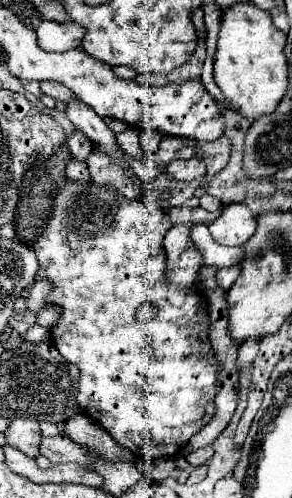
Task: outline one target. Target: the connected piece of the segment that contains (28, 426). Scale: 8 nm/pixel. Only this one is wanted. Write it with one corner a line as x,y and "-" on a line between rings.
11,419
7,431
3,433
7,439
7,445
23,451
29,457
37,457
37,443
41,439
41,431
39,431
39,423
35,419

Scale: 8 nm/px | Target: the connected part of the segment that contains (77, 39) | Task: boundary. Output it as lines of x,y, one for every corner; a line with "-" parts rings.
41,21
35,29
37,43
43,51
69,51
79,47
85,29
77,23
55,23
55,21

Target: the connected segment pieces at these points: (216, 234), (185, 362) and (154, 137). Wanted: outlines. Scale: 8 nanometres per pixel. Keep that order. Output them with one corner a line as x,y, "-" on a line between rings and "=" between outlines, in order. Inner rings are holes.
229,205
225,211
209,225
211,237
219,245
237,247
245,245
257,229
257,221
253,213
243,205
=
67,179
67,187
63,187
59,191
59,195
55,197
53,203
53,215
47,221
47,231
43,231
37,237
37,243
33,245
33,251
37,253
39,259
39,275
37,279
49,279
55,287
51,291
51,295
47,297
47,303
59,305
63,309
59,323
51,329
51,341
55,343
55,347
59,349
59,353
69,361
75,363
79,367
79,407
85,415
89,415
91,419
95,419
97,423
101,423
101,427
105,427
111,437
125,449
133,451
134,455
142,457
143,460
151,462
161,457
173,457
179,452
179,449
191,439
191,435
195,435
201,427
205,427
213,413
215,413
215,405
213,405
213,397
215,397
215,385
217,385
217,361
213,357
213,349
207,337
207,329
209,329
209,315
207,315
207,307
205,307
205,299
199,299
199,293
195,291
195,285
189,289
171,289
165,283
165,249
163,249
163,237
167,233
167,229
171,227
169,217
163,213
163,207
159,205
159,199
163,195
159,195
159,191
147,191
141,195
141,199
135,201
127,201
121,199
119,195
107,191
107,189
99,189
93,183
73,183
-
153,301
157,305
157,317
153,317
151,321
139,321
137,319
137,307
=
139,131
139,139
141,139
141,145
147,153
155,153
157,147
159,147
159,141
161,141
163,135
159,135
159,131

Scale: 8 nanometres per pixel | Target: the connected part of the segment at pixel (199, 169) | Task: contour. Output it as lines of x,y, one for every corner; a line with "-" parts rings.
173,159
167,163
167,175
177,181
193,181
205,175
205,165
201,159

